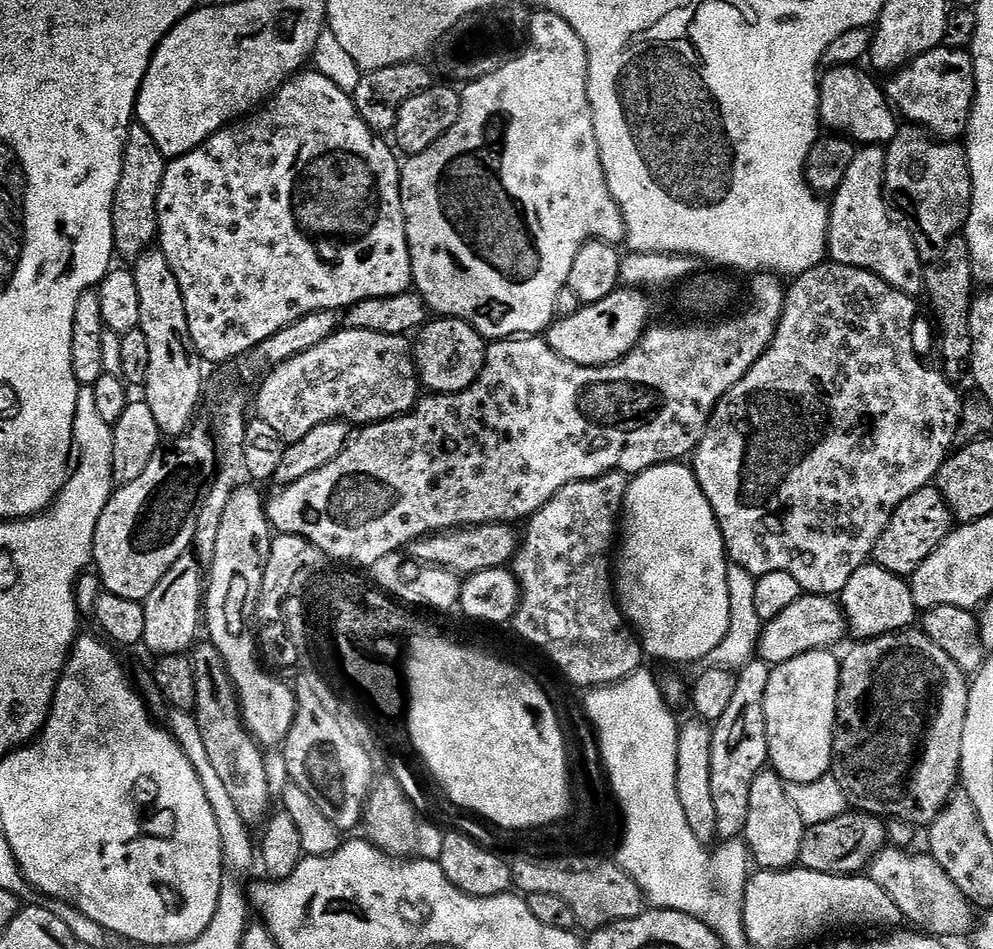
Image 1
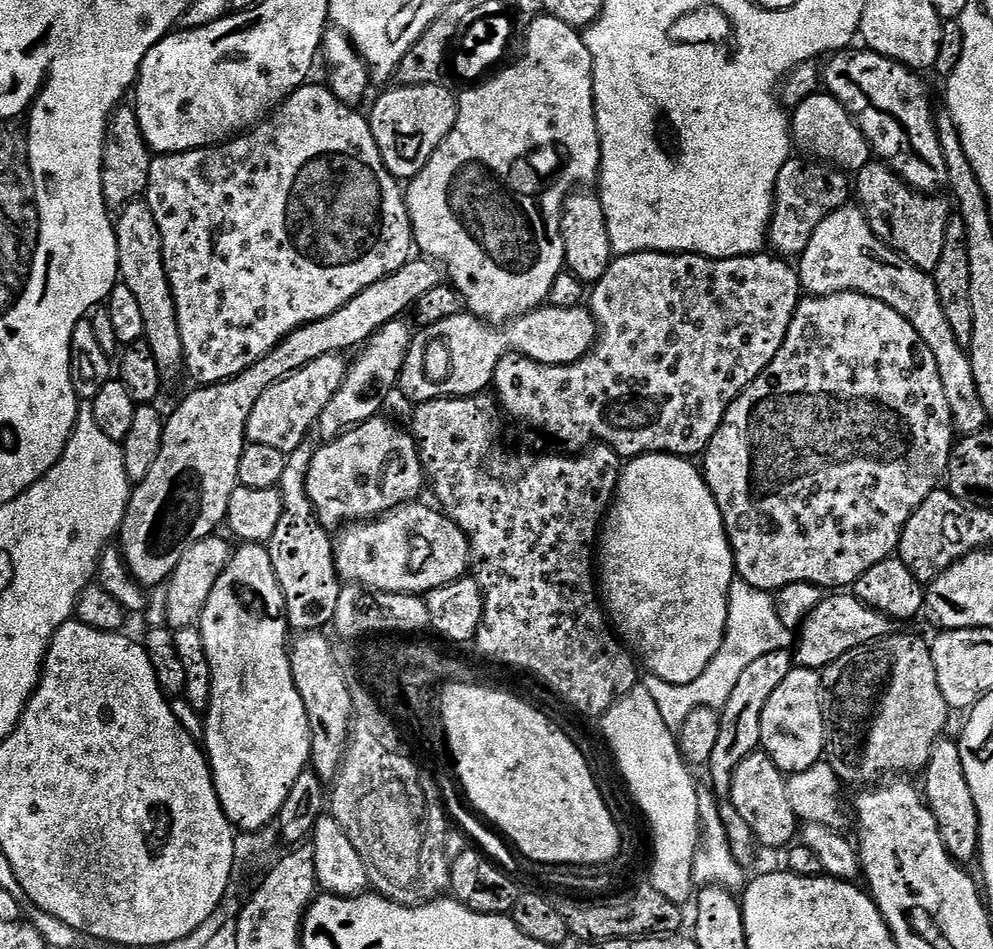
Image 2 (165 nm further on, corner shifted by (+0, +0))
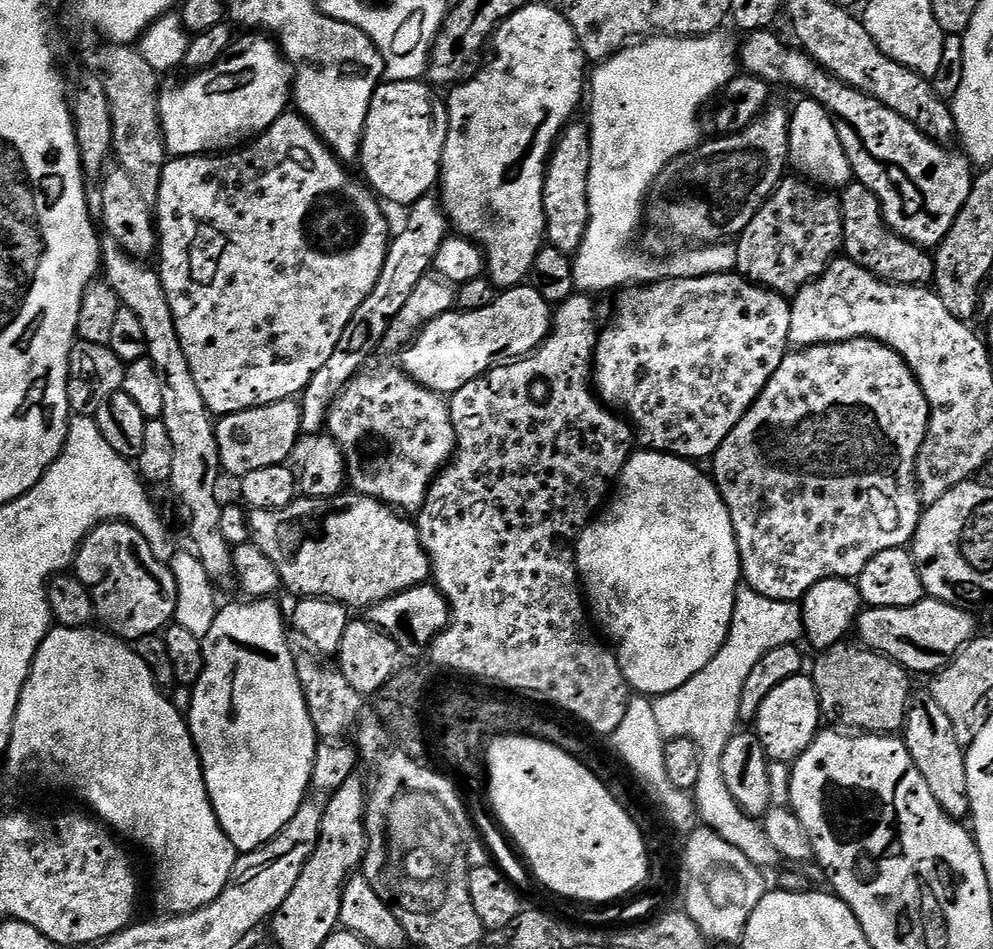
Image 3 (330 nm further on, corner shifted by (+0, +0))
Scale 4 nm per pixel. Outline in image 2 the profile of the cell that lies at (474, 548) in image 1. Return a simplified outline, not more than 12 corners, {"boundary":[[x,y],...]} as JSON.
{"boundary":[[404,504],[335,541],[341,581],[427,594],[465,579],[468,539]]}

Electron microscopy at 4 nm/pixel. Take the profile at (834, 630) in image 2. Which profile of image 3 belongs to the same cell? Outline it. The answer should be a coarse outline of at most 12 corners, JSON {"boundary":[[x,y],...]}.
{"boundary":[[865,607],[863,647],[935,674],[977,635],[967,607]]}

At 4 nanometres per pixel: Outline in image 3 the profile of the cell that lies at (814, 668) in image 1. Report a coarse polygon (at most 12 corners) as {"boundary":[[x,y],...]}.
{"boundary":[[811,675],[766,694],[754,734],[791,765],[822,731]]}

